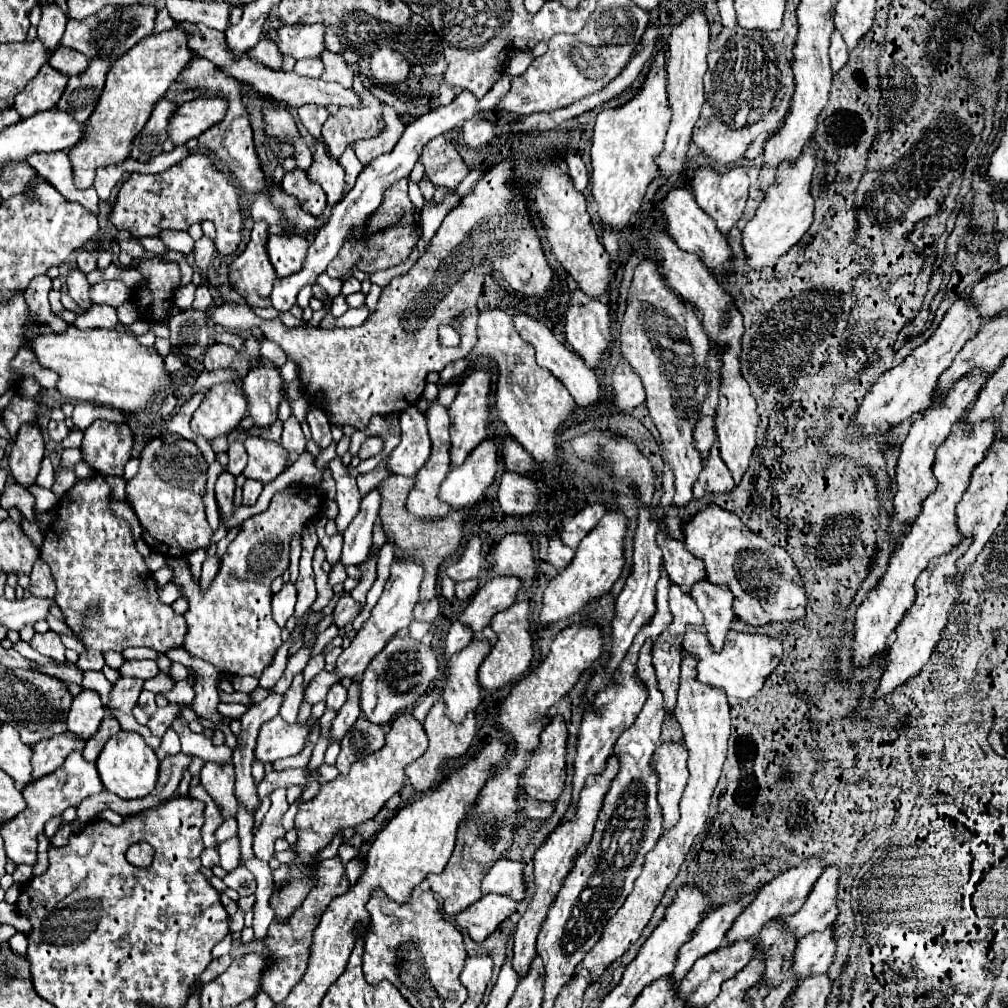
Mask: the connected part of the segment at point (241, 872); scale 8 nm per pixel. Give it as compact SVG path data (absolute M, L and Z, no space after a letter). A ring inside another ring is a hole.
M239 866L237 870L229 872L223 878L223 882L225 882L227 888L237 890L241 896L249 896L249 894L255 892L255 878L253 878L253 874L245 866Z

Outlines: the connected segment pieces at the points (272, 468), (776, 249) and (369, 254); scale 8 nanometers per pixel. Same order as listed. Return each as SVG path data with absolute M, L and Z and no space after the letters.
M247 438L245 448L249 454L249 462L243 470L245 478L253 478L267 484L275 480L285 470L285 466L289 466L287 452L279 442L269 442L263 438Z
M809 142L801 156L793 164L781 164L777 170L775 186L767 190L761 200L757 214L743 228L743 252L745 262L753 270L769 268L781 258L793 244L801 240L813 222L813 198L811 198L811 176L815 168L815 144Z
M399 180L395 182L387 192L385 192L385 198L383 198L383 204L373 212L373 216L369 218L367 222L367 230L365 230L365 236L361 238L365 244L361 246L351 246L349 242L345 242L345 246L339 250L337 258L333 258L333 262L329 262L327 266L327 274L331 278L341 278L345 274L349 274L349 270L353 266L361 268L363 272L371 274L371 272L377 272L377 270L385 270L385 268L391 268L395 264L401 264L411 248L417 244L417 240L421 238L421 230L419 230L419 220L415 218L413 214L413 204L407 196L407 180Z

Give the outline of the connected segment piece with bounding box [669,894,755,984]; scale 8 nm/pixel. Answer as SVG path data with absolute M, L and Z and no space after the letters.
M747 894L727 906L717 908L715 912L709 912L701 920L701 926L697 926L697 930L693 932L693 938L689 942L685 942L685 946L681 946L681 950L677 952L675 968L669 974L673 984L679 984L683 980L683 976L691 970L691 966L695 964L697 958L717 950L723 944L725 932L729 930L733 920L743 912L743 908L753 900L753 896L755 894Z

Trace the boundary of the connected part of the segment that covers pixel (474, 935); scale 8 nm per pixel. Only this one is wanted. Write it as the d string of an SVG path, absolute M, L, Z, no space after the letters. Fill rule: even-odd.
M487 894L465 912L457 914L455 922L461 930L467 930L473 942L483 942L515 908L517 902L509 896Z

